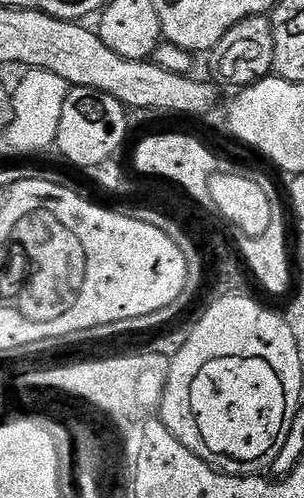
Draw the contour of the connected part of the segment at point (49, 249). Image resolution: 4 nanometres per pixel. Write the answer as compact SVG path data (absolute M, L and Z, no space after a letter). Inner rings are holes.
M34 208L26 214L22 214L22 226L18 230L22 234L28 256L34 256L36 264L40 266L40 270L36 270L34 276L44 276L42 280L34 278L34 282L30 282L30 286L22 298L24 312L32 320L42 320L42 322L52 320L72 304L76 290L82 282L84 254L76 240L76 232L48 208ZM46 276L48 276L48 280L46 280Z

